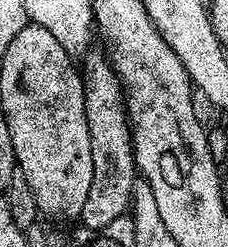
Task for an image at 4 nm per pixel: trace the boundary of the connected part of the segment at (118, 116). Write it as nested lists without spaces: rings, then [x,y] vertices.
[[[90,56],[82,61],[81,75],[93,154],[93,182],[89,185],[89,198],[85,198],[81,224],[85,228],[100,228],[109,226],[113,218],[121,218],[130,209],[131,192],[137,183],[137,169],[135,150],[131,146],[129,113],[119,77],[104,57],[102,60],[99,56]]]

